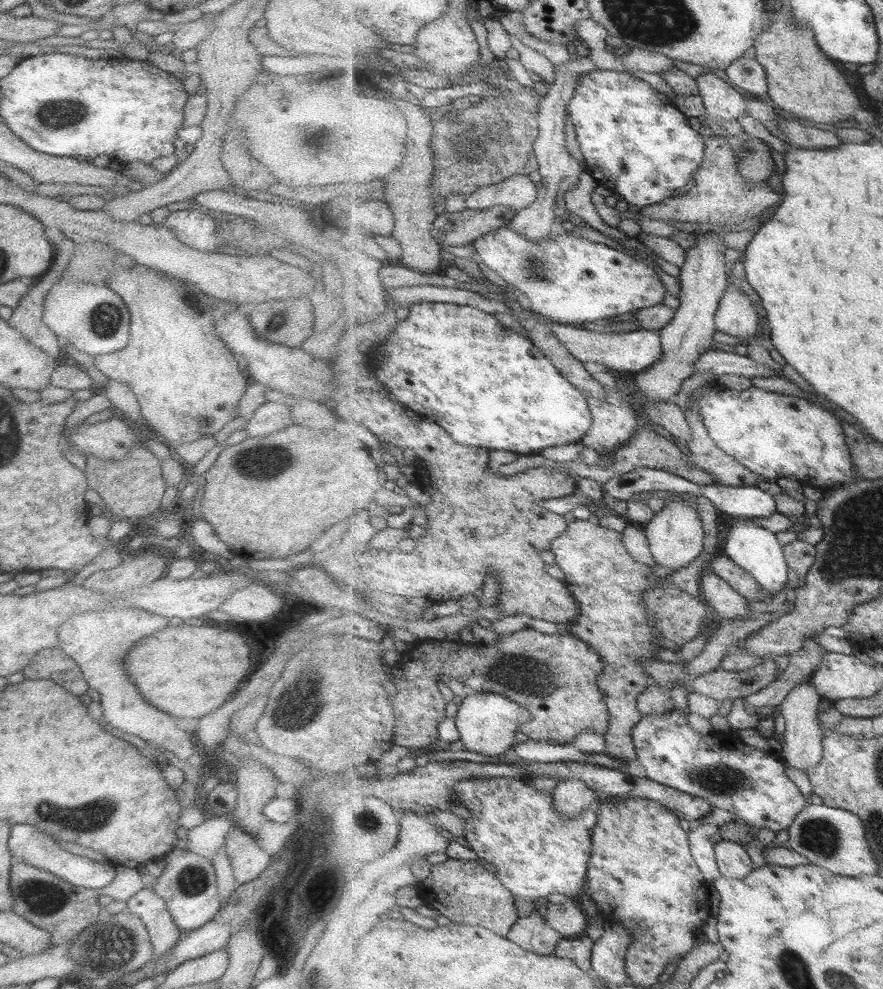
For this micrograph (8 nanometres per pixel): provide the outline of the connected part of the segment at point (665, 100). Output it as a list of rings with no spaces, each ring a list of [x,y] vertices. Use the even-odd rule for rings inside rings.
[[[598,68],[594,72],[584,75],[575,86],[575,89],[576,94],[573,101],[570,103],[569,114],[576,126],[578,140],[581,150],[585,155],[588,168],[590,168],[590,172],[603,186],[611,189],[614,193],[622,195],[629,204],[644,208],[644,206],[658,204],[658,202],[670,198],[676,190],[688,186],[688,184],[694,180],[697,171],[702,166],[707,156],[707,135],[700,134],[700,130],[697,125],[695,125],[694,120],[686,116],[684,112],[681,112],[678,107],[676,107],[676,103],[674,103],[667,94],[653,88],[648,82],[630,74],[630,72],[624,73],[620,72],[620,70],[600,70]]]

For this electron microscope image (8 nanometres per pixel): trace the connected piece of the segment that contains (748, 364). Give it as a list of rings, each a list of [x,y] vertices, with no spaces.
[[[712,348],[694,364],[695,373],[705,370],[716,375],[739,374],[748,378],[776,378],[779,374],[767,364],[760,364],[749,355],[742,356]]]

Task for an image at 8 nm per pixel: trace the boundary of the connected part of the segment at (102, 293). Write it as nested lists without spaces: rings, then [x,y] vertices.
[[[62,276],[46,293],[43,300],[42,322],[45,326],[52,329],[54,334],[57,334],[63,346],[72,344],[74,348],[92,356],[110,354],[119,351],[128,344],[131,320],[128,308],[126,308],[126,304],[122,300],[123,298],[119,294],[116,294],[105,284],[97,285],[96,283],[84,281],[78,282],[74,277]]]

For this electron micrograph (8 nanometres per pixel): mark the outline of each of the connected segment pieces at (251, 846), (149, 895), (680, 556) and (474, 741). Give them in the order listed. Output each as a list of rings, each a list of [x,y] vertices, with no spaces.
[[[237,826],[227,833],[224,848],[230,857],[233,875],[242,885],[265,873],[274,859],[257,843],[252,834]]]
[[[145,886],[138,890],[127,901],[127,905],[126,910],[138,916],[146,926],[155,948],[154,957],[150,962],[156,962],[173,947],[183,931],[176,927],[165,901],[153,892],[152,887]]]
[[[676,494],[663,495],[667,497],[669,503],[663,511],[657,513],[649,521],[646,532],[649,536],[656,562],[664,568],[674,569],[678,572],[704,554],[707,537],[705,522],[698,506],[694,508],[694,506],[690,506],[684,501],[678,502]]]
[[[472,691],[459,708],[457,723],[462,733],[461,740],[466,744],[467,750],[498,757],[506,750],[515,748],[518,732],[525,724],[534,720],[534,717],[523,704],[509,699],[506,695]]]

